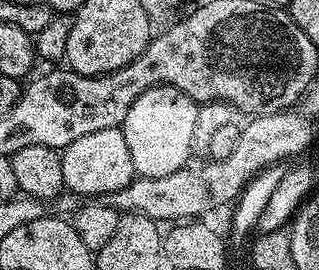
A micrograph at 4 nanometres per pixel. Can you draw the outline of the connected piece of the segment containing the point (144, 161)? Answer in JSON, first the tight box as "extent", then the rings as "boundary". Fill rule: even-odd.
{"extent":[122,84,199,178],"boundary":[[[161,84],[158,88],[145,90],[129,106],[125,114],[125,122],[122,124],[125,146],[129,146],[129,158],[133,158],[136,176],[145,178],[165,178],[165,174],[173,174],[181,170],[190,160],[193,153],[193,126],[197,126],[197,110],[199,104],[188,98],[181,90],[170,88],[167,84]]]}

